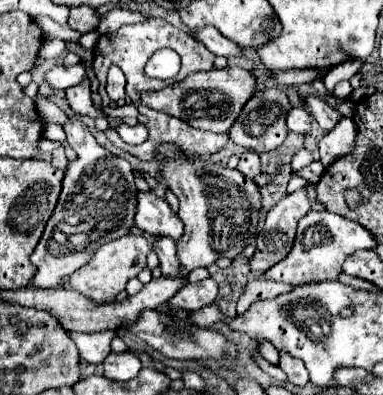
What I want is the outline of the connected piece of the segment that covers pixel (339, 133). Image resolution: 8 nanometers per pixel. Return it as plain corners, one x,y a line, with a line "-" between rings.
342,117
340,123
332,131
328,131
318,143
320,163
324,165
324,169
328,165
332,165
336,159
352,153
354,139
356,139
356,125
354,125
354,121
350,117

